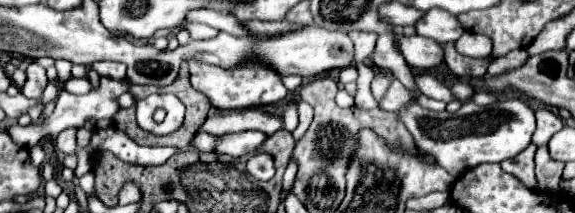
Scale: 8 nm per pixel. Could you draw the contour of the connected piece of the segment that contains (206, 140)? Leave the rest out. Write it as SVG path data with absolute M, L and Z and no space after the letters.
M200 132L200 134L196 136L196 140L194 140L196 148L202 150L202 152L212 152L212 148L216 146L216 142L218 142L218 136L208 134L208 132Z

